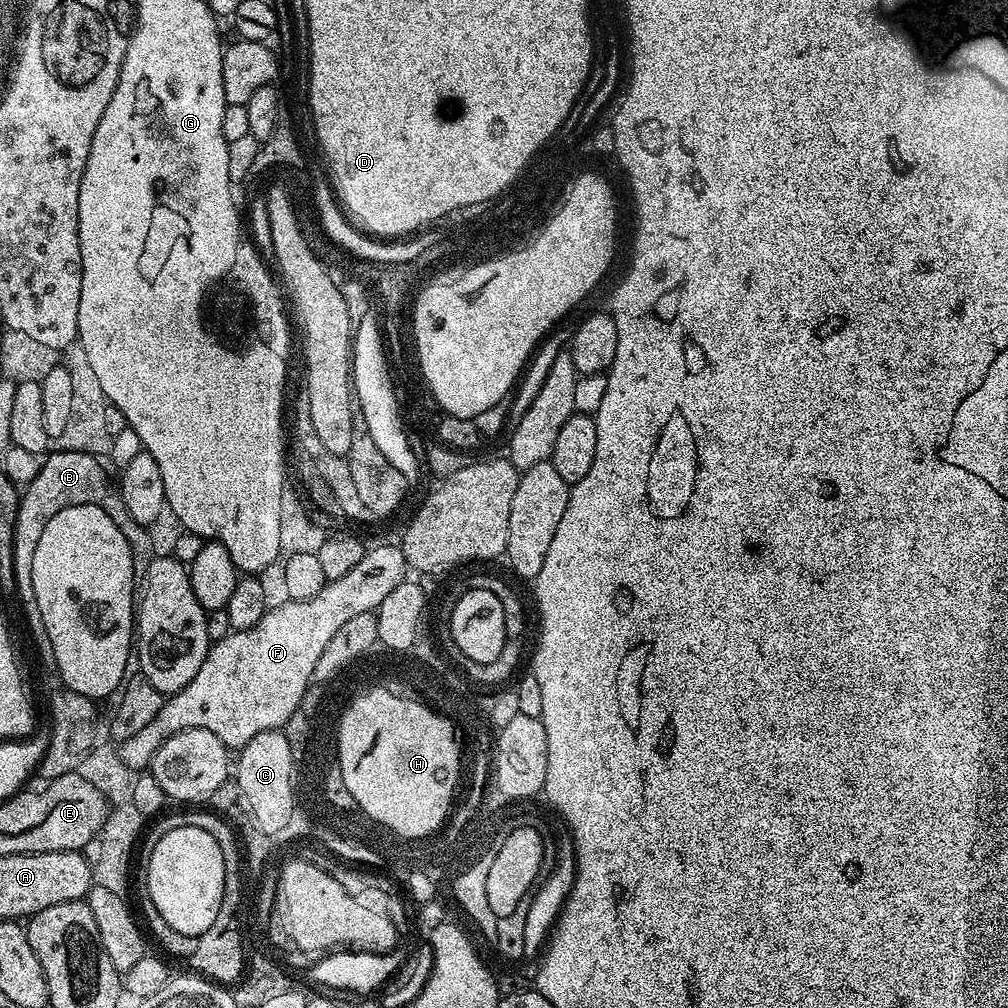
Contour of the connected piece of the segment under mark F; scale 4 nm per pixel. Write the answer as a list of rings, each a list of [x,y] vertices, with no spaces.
[[[383,543],[369,547],[364,553],[362,562],[358,562],[354,570],[346,570],[342,578],[327,581],[324,588],[318,590],[318,594],[314,594],[314,598],[288,599],[285,604],[269,607],[263,618],[254,626],[241,632],[233,630],[226,638],[215,641],[209,647],[202,666],[198,666],[198,674],[194,674],[194,678],[190,678],[190,682],[186,682],[182,690],[171,693],[165,699],[162,710],[158,710],[156,717],[146,726],[142,726],[138,734],[119,741],[118,751],[123,762],[133,770],[147,769],[158,746],[166,738],[170,738],[170,734],[191,728],[210,730],[229,750],[246,747],[250,738],[263,732],[283,729],[299,703],[304,700],[309,691],[308,684],[313,683],[314,666],[318,666],[318,657],[321,656],[322,650],[326,650],[326,642],[330,642],[330,638],[334,638],[334,634],[338,634],[339,628],[349,618],[354,618],[354,614],[375,612],[382,598],[389,596],[394,591],[394,586],[403,582],[409,572],[409,566],[400,549]]]

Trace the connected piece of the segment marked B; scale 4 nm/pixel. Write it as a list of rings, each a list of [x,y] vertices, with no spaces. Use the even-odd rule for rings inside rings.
[[[52,450],[43,457],[38,478],[30,482],[23,489],[16,506],[16,529],[14,530],[14,542],[12,543],[12,557],[17,570],[32,569],[34,566],[34,544],[38,544],[38,538],[42,538],[44,524],[58,514],[58,510],[66,510],[70,506],[82,506],[92,504],[98,500],[98,507],[106,506],[106,514],[114,518],[114,526],[122,530],[126,542],[132,547],[132,558],[138,562],[153,559],[150,546],[150,534],[147,527],[134,518],[130,518],[130,510],[126,510],[124,499],[120,497],[118,490],[110,490],[113,481],[109,469],[97,457],[85,452],[62,452]],[[24,559],[24,560],[23,560]]]

